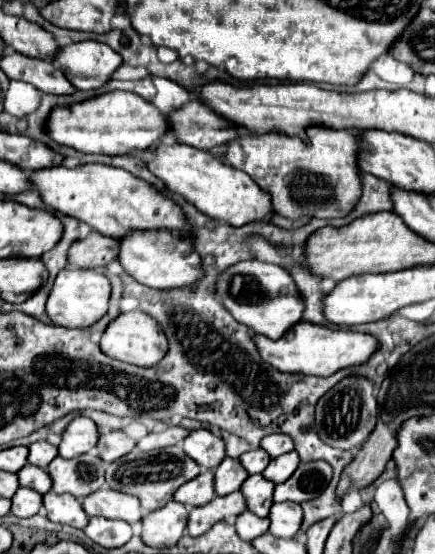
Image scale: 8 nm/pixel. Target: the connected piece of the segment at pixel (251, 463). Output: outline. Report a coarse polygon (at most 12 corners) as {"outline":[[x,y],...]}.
{"outline":[[263,449],[247,451],[239,463],[249,475],[261,473],[271,457]]}

